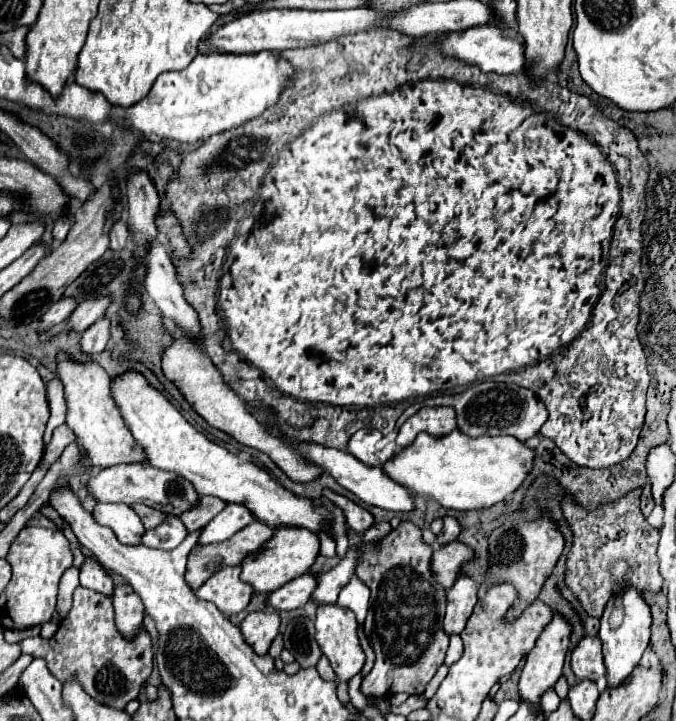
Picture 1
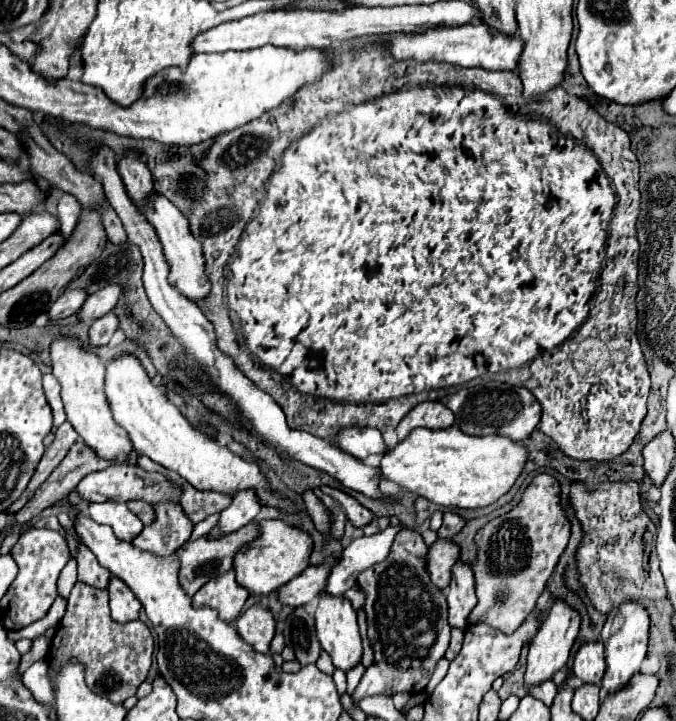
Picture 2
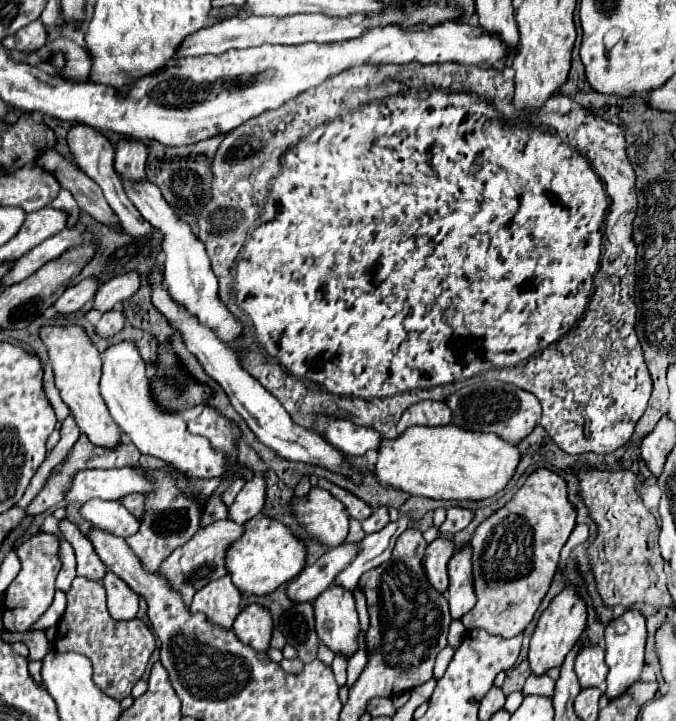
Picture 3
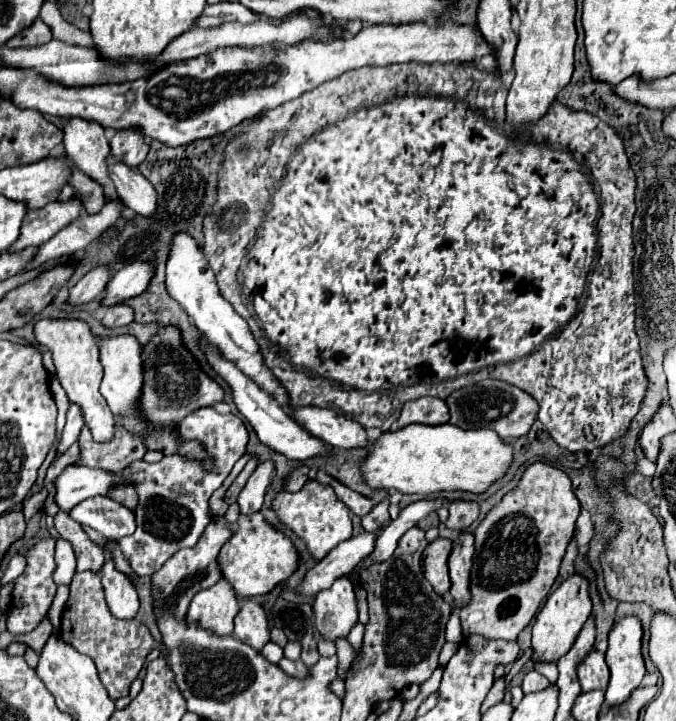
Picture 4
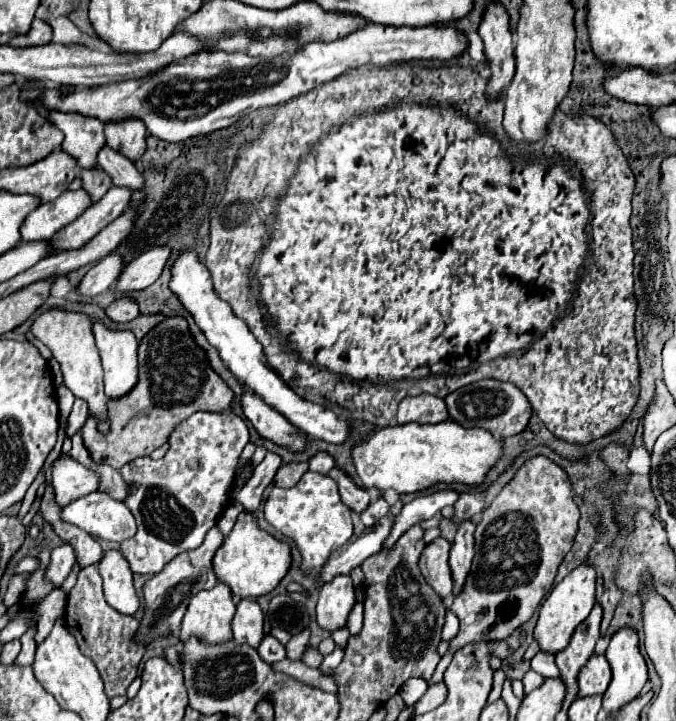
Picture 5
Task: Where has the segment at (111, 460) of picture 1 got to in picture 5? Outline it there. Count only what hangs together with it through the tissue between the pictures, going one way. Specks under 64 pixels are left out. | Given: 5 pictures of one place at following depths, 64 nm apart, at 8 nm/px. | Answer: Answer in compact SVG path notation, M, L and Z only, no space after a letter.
M48 310L40 318L34 320L32 330L30 330L38 340L42 340L50 350L54 360L60 364L62 376L64 376L64 386L76 396L88 402L88 414L96 418L96 426L100 432L110 430L108 422L108 398L104 396L104 384L102 384L102 364L98 356L98 348L94 344L94 334L92 334L92 322L86 314L76 314L76 312L62 312L62 310Z

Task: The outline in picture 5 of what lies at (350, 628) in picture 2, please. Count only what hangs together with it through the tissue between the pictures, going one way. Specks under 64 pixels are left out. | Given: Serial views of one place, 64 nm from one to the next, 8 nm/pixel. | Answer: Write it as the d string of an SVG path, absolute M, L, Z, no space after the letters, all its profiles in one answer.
M336 576L330 584L324 584L320 588L320 598L316 604L318 626L328 632L346 628L354 602L354 586L350 576Z

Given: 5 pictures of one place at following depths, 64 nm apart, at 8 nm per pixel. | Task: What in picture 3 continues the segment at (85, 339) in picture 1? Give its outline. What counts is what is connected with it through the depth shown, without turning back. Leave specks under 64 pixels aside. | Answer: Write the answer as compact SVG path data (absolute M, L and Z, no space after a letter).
M120 310L106 312L106 314L102 314L102 318L96 324L96 334L100 338L112 338L116 332L120 332L124 328L124 324L126 324L126 318Z

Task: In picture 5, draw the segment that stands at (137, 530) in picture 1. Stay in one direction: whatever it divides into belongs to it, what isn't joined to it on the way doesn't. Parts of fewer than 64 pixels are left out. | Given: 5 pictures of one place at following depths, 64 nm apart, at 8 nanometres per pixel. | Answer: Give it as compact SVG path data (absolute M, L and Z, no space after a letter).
M92 492L62 508L62 520L110 542L124 542L136 534L136 522L124 502Z

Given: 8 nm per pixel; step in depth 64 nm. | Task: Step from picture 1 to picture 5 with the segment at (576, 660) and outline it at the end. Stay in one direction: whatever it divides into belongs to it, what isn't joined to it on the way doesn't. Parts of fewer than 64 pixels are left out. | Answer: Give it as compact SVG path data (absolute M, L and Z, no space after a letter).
M592 654L586 666L578 674L578 696L592 696L592 694L604 694L610 684L610 666L606 656Z

